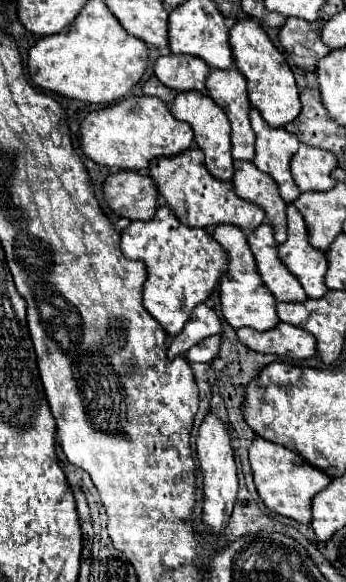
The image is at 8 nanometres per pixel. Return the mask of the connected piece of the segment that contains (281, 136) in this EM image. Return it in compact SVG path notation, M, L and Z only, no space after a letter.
M256 109L250 111L250 123L256 133L254 165L260 171L268 173L280 189L280 197L286 203L292 203L300 195L300 191L290 175L290 159L296 153L300 141L286 129L268 127L268 123Z

